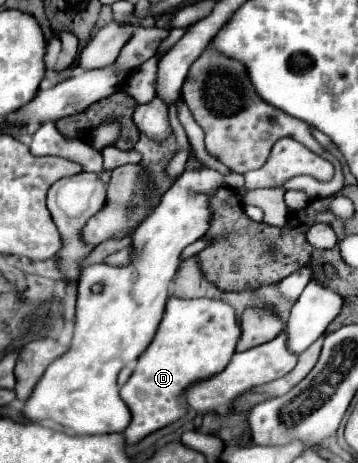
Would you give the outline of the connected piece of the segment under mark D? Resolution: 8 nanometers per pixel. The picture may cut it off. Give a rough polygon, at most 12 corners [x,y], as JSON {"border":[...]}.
{"border":[[170,296],[120,388],[134,444],[182,418],[178,400],[236,352],[224,300]]}

